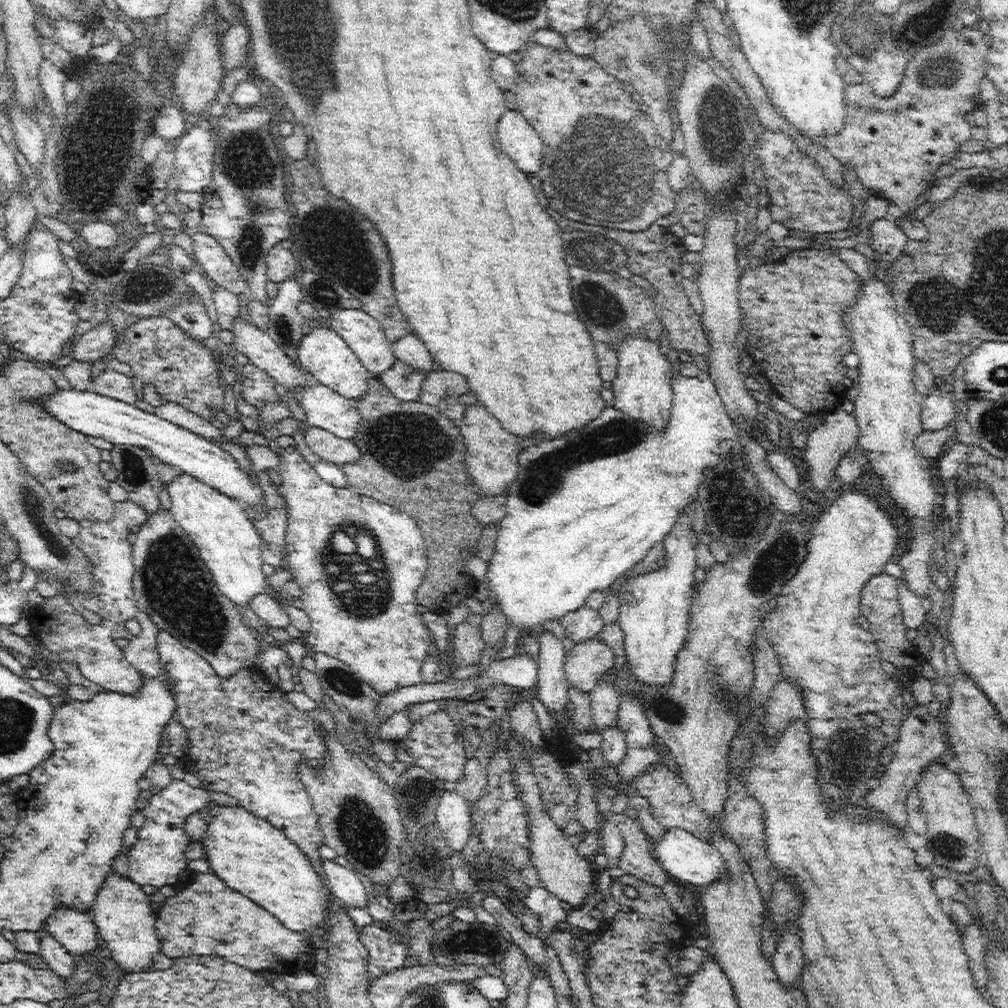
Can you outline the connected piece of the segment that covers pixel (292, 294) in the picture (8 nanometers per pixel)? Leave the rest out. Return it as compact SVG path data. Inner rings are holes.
M298 275L282 281L276 298L268 304L269 321L266 330L296 368L302 367L298 362L298 348L307 331L306 320L297 309L301 301Z

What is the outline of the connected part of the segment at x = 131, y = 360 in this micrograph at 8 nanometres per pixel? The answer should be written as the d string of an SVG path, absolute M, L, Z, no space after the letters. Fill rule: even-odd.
M167 314L139 317L137 322L125 328L112 354L116 360L129 364L134 376L140 378L143 384L154 384L162 402L178 402L210 422L214 419L211 409L224 411L224 387L218 383L222 366L217 353L204 347L202 341L184 334Z

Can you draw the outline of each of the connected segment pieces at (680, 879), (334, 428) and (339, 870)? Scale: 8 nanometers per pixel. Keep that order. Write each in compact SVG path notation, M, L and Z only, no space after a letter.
M664 827L664 836L654 842L654 854L663 864L664 870L681 886L708 886L728 876L726 861L710 843L696 838L681 828Z
M312 382L303 390L302 400L299 401L307 416L307 424L332 432L342 439L354 439L356 428L360 424L360 413L351 399L344 398L322 383Z
M329 859L321 860L325 880L332 896L350 908L366 906L367 892L359 874L351 866L341 866Z

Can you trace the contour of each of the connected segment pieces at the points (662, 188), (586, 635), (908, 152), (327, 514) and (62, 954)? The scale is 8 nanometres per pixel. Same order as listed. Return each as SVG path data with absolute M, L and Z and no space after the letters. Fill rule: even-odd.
M533 42L530 46L528 51L521 52L523 58L516 66L516 88L520 88L518 100L516 101L518 106L520 106L518 110L527 118L531 126L536 129L536 133L538 133L541 141L544 142L544 160L541 160L541 165L536 176L541 180L542 188L544 188L544 192L548 196L548 204L556 212L570 220L577 220L578 222L584 222L584 224L603 224L627 231L647 229L658 218L668 217L675 210L675 192L668 183L667 170L675 155L668 146L668 143L662 138L661 133L655 129L653 121L646 113L639 110L639 104L624 89L624 82L618 80L615 76L609 75L593 56L576 56L572 51L562 52L554 48L546 48L546 46L533 44Z
M585 605L561 616L559 623L564 627L567 637L575 644L598 636L605 625L599 609Z
M957 25L946 30L944 36L932 46L920 48L909 57L901 83L889 97L878 96L870 85L862 83L845 85L847 118L840 134L828 138L808 136L814 144L826 147L837 162L854 166L857 180L872 194L898 205L903 214L914 214L916 199L935 183L935 175L941 164L952 162L959 154L963 142L971 139L974 124L969 119L972 110L982 106L980 80L986 77L986 58L989 37L977 26Z
M296 446L282 447L278 451L278 455L280 465L276 470L279 470L281 478L283 478L281 494L283 494L284 500L286 501L286 512L288 514L285 537L286 557L289 563L287 568L301 589L301 600L304 603L302 609L310 617L310 630L307 633L307 640L304 644L308 647L311 654L326 653L332 658L345 662L364 682L368 683L373 690L379 692L381 695L390 694L390 692L394 692L398 688L406 688L406 686L414 686L414 684L422 683L420 668L422 668L424 658L428 654L429 644L433 641L433 636L428 627L426 627L426 624L422 622L422 608L417 602L417 592L421 588L420 584L422 584L424 575L426 575L428 570L426 544L417 523L405 511L396 507L380 503L376 499L358 495L346 487L334 487L328 482L322 481L315 472L315 469L307 464L304 457L298 453Z
M45 927L40 930L41 950L40 955L46 959L49 970L53 971L60 979L72 979L75 974L75 959L58 943Z

